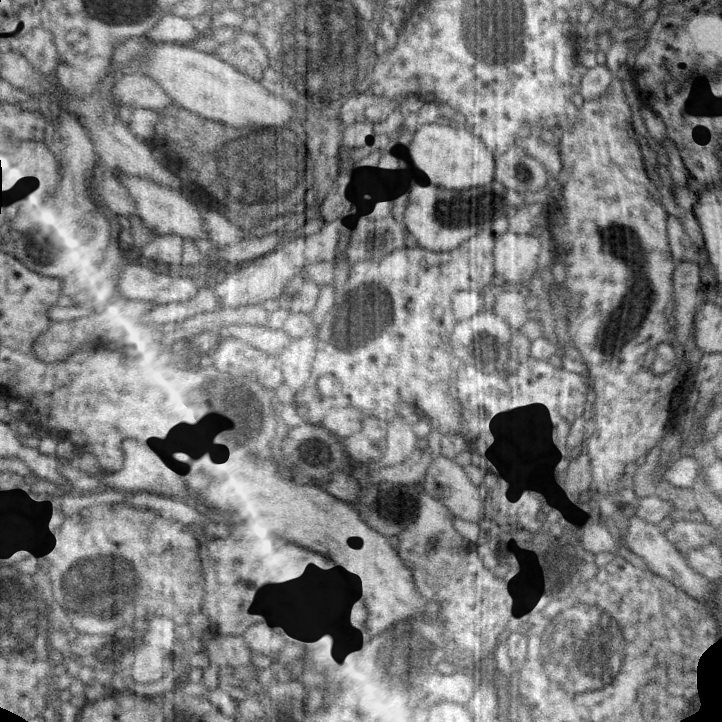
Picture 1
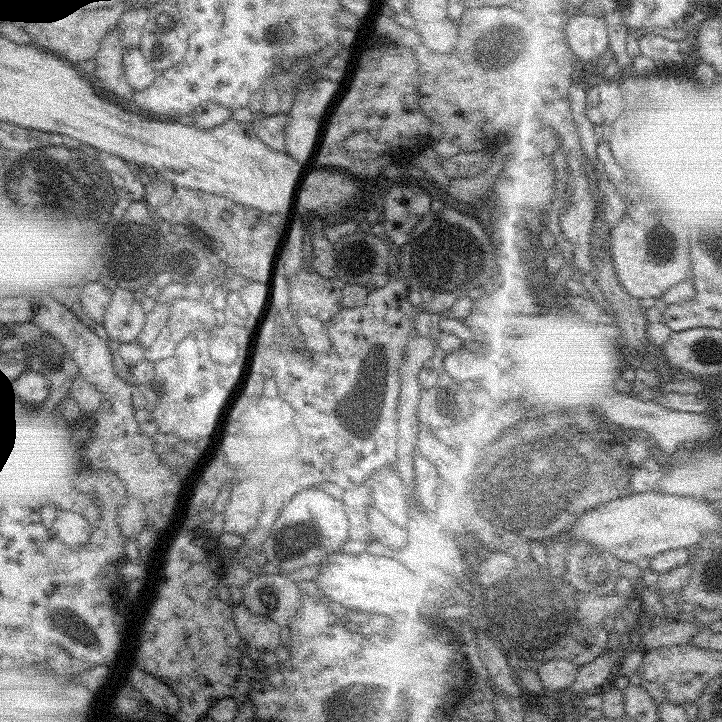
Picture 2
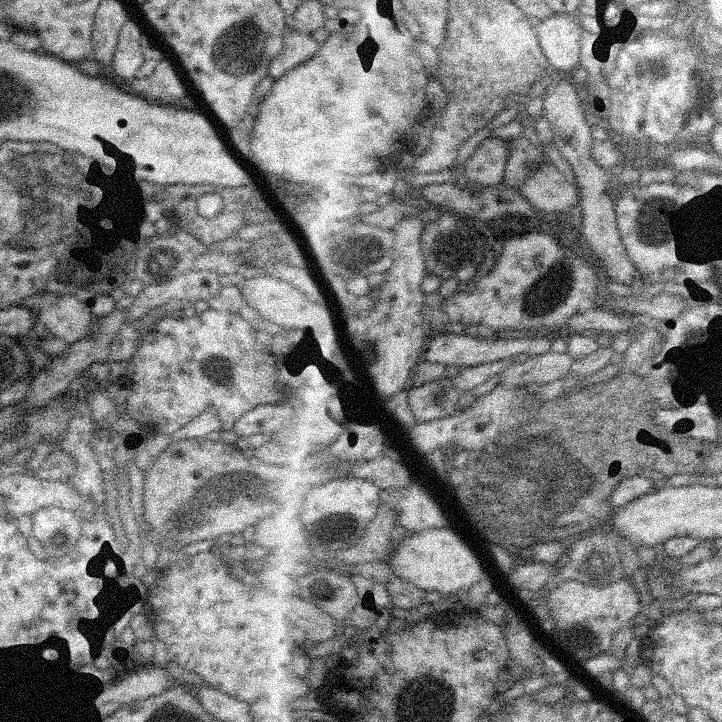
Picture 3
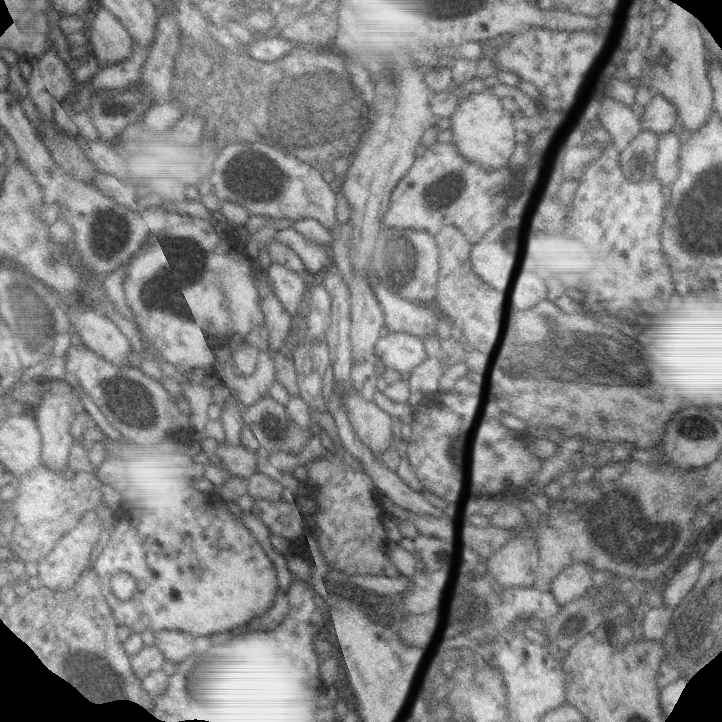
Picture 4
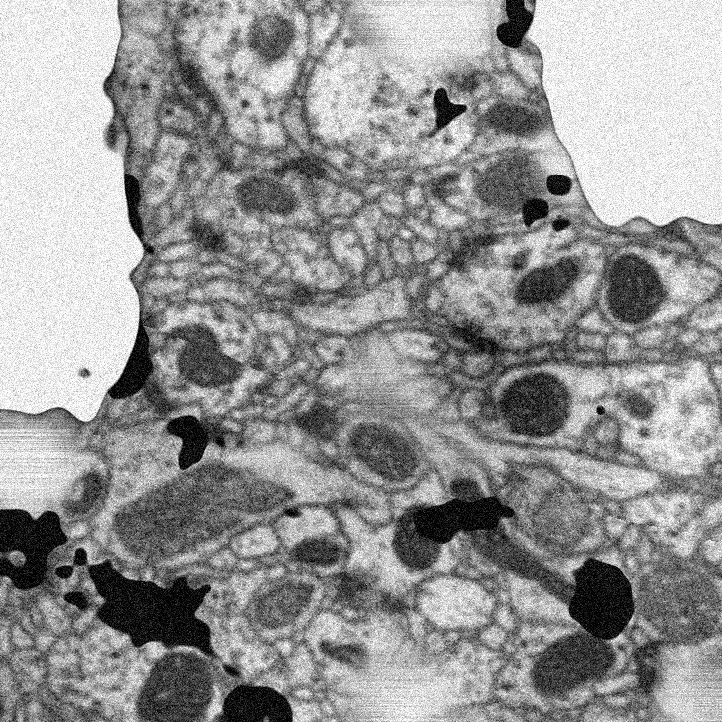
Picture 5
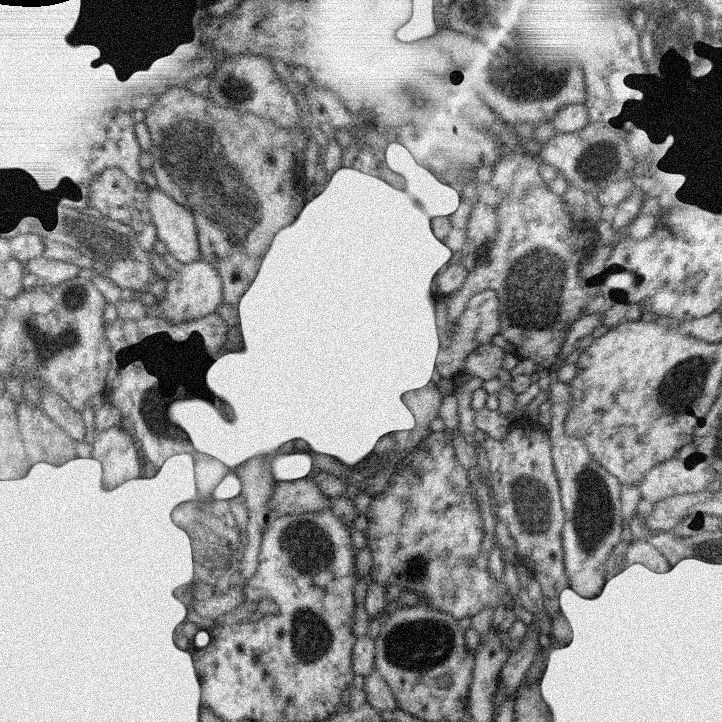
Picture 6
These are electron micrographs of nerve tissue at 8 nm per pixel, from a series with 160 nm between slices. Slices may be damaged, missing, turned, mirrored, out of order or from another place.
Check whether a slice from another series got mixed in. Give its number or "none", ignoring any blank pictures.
none

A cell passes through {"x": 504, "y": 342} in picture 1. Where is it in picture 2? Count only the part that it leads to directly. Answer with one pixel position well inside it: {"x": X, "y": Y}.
{"x": 268, "y": 415}

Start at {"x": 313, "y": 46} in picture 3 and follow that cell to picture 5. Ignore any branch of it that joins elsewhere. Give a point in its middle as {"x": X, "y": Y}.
{"x": 323, "y": 26}

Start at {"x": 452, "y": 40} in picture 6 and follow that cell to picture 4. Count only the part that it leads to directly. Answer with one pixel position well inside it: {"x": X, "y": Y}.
{"x": 570, "y": 583}

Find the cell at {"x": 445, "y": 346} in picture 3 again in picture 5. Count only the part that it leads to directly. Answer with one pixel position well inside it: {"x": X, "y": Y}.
{"x": 415, "y": 345}

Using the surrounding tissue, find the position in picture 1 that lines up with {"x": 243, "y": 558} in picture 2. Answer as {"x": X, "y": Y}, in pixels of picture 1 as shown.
{"x": 530, "y": 210}

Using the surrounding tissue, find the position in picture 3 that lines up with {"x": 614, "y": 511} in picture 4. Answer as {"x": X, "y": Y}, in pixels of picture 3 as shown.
{"x": 56, "y": 423}

